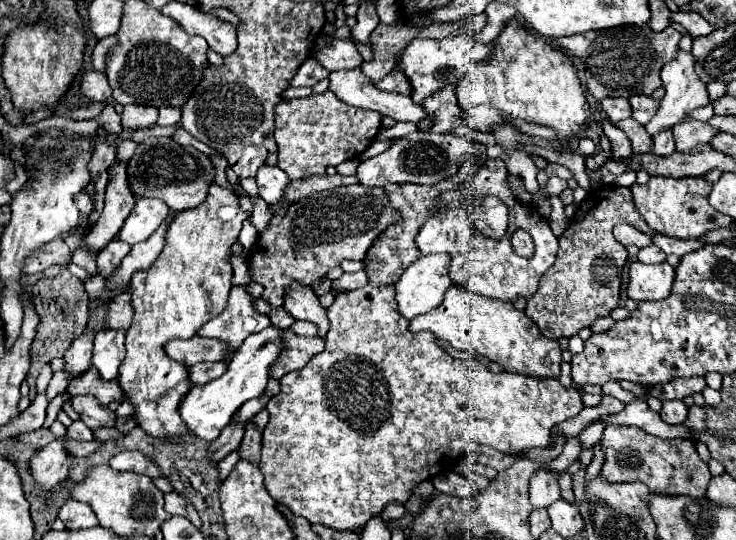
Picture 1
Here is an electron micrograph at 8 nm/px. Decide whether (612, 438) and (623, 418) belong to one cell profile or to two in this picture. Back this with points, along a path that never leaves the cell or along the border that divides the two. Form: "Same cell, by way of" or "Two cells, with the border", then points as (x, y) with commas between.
Two cells, with the border (604, 426), (638, 427), (649, 433), (649, 435), (666, 440), (694, 440)

